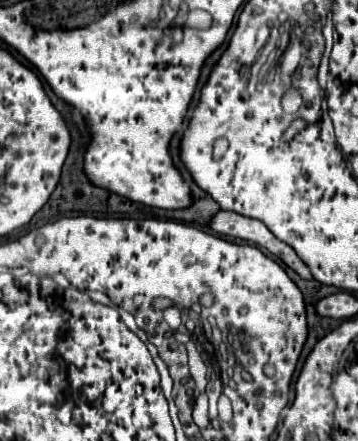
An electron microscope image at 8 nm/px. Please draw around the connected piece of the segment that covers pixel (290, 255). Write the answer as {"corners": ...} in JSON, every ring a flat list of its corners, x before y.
{"corners":[[219,211,211,221,211,229,221,233,221,235,227,235,227,237,253,241,259,247,267,249,271,255,279,257,301,279,311,279,307,265,297,257,297,253,287,243,279,241,261,221,251,219,251,217,243,217,243,215,233,213,233,211]]}

